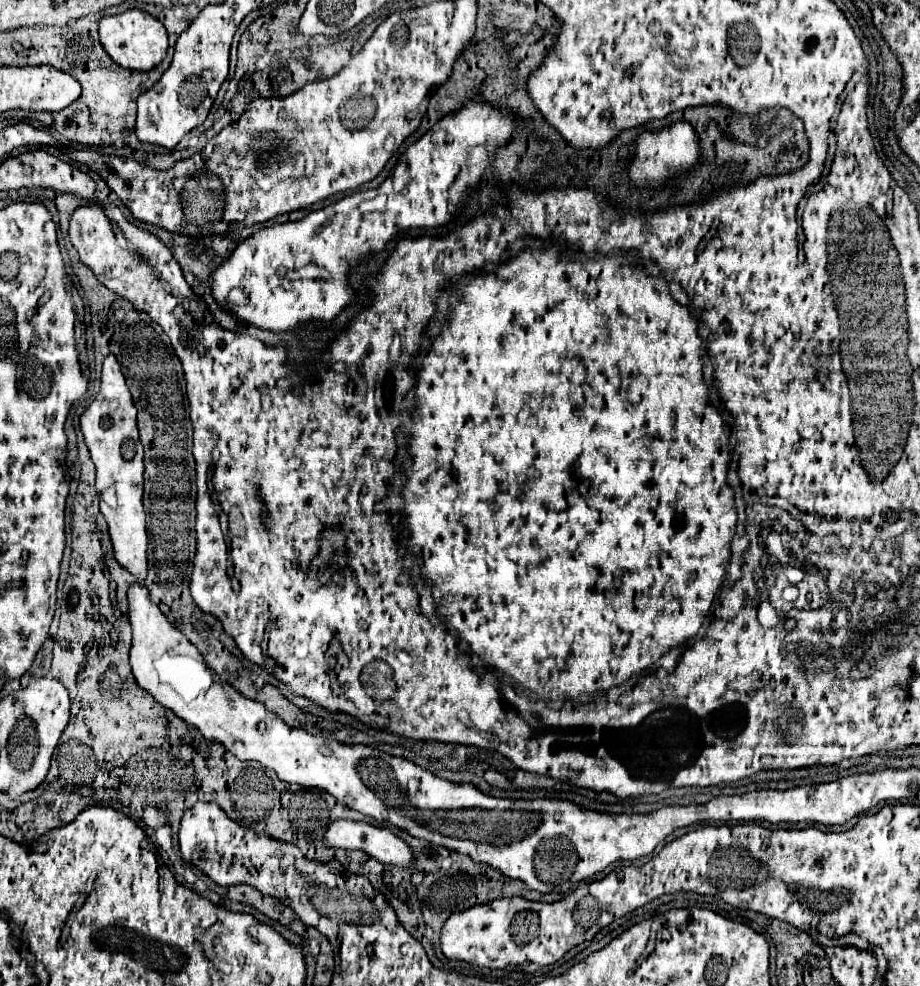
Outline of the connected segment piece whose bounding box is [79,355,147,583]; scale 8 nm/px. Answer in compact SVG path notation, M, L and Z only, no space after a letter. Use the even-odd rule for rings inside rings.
M115 355L103 361L101 389L95 401L83 411L81 431L97 467L95 489L101 497L101 513L109 525L115 559L141 583L147 575L147 531L143 509L143 445L137 431L137 409Z

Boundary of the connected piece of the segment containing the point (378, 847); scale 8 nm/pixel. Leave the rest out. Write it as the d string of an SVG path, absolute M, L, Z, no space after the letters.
M335 819L323 833L323 845L329 849L365 851L381 863L409 867L413 853L403 839L385 827L375 827L365 821Z

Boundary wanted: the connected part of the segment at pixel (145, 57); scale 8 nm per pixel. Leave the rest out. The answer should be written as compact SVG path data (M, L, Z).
M129 9L119 15L101 17L99 41L117 65L133 69L133 71L151 71L167 55L167 31L163 23L141 9Z

